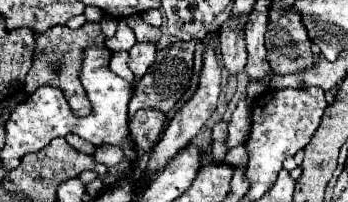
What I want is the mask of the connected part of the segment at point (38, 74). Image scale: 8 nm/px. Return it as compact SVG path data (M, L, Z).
M85 23L79 29L69 29L67 25L55 25L49 31L45 31L43 35L37 35L37 47L35 47L35 57L33 57L33 67L27 73L25 79L25 93L31 95L35 93L39 87L57 87L63 91L73 115L77 117L87 117L91 113L89 103L85 103L85 89L79 81L79 73L81 73L81 61L85 51L95 45L95 47L105 47L103 41L103 33L99 29L99 23Z

